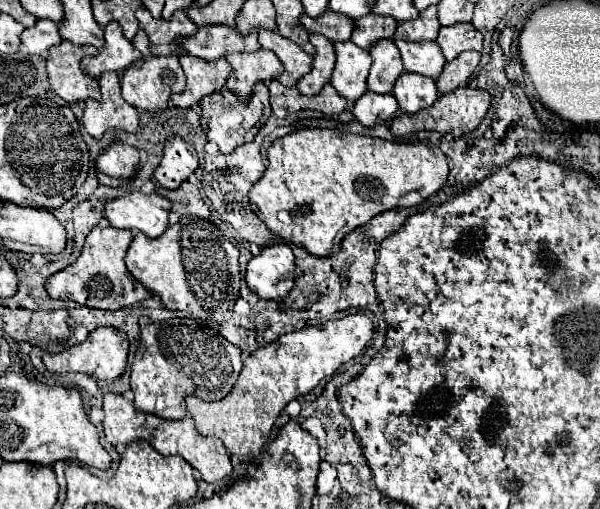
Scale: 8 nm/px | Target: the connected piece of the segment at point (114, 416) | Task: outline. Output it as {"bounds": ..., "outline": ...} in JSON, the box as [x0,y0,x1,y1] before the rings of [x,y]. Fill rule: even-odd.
{"bounds":[103,392,233,482],"outline":[[[113,392],[105,394],[103,412],[105,412],[105,420],[103,420],[105,440],[111,446],[131,444],[135,440],[145,440],[163,456],[173,456],[173,454],[183,456],[195,470],[199,470],[199,474],[205,482],[217,482],[217,480],[229,476],[233,470],[223,442],[219,442],[217,438],[199,436],[199,432],[195,432],[191,416],[175,422],[175,420],[163,420],[163,418],[157,418],[151,414],[143,414],[143,412],[135,410],[133,402],[127,402],[121,394],[113,394]]]}

